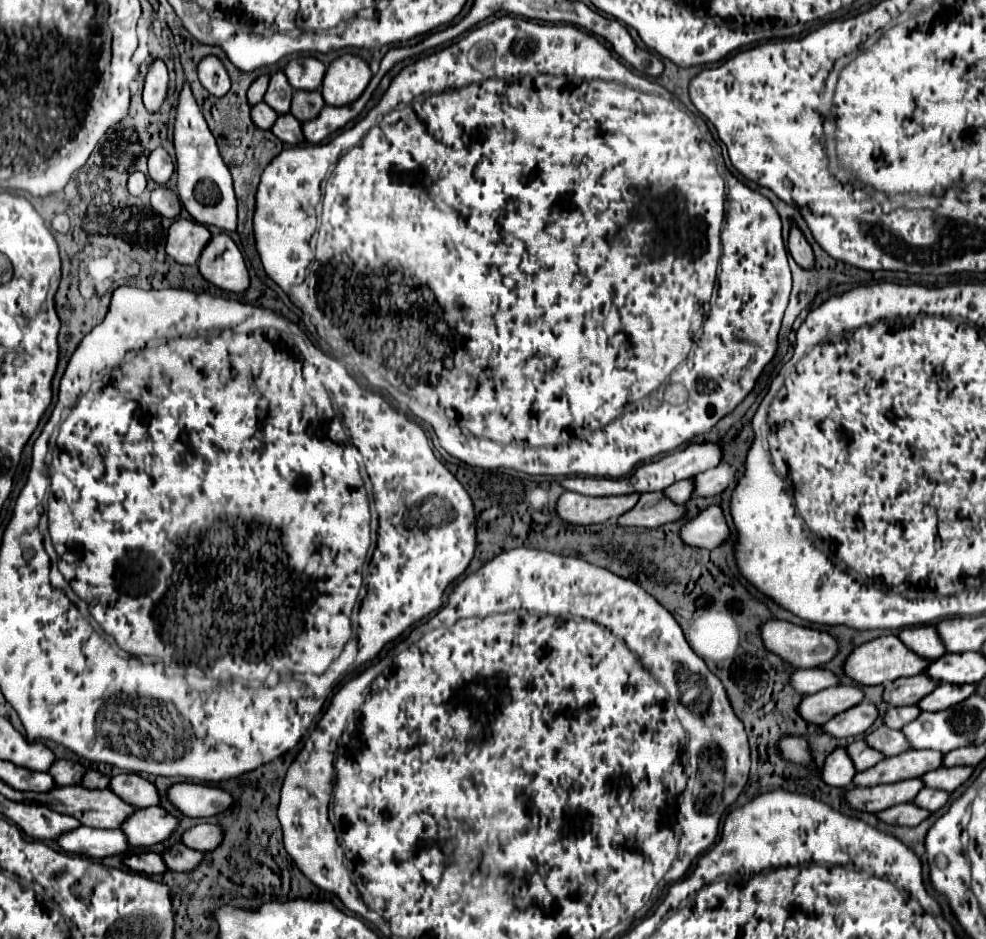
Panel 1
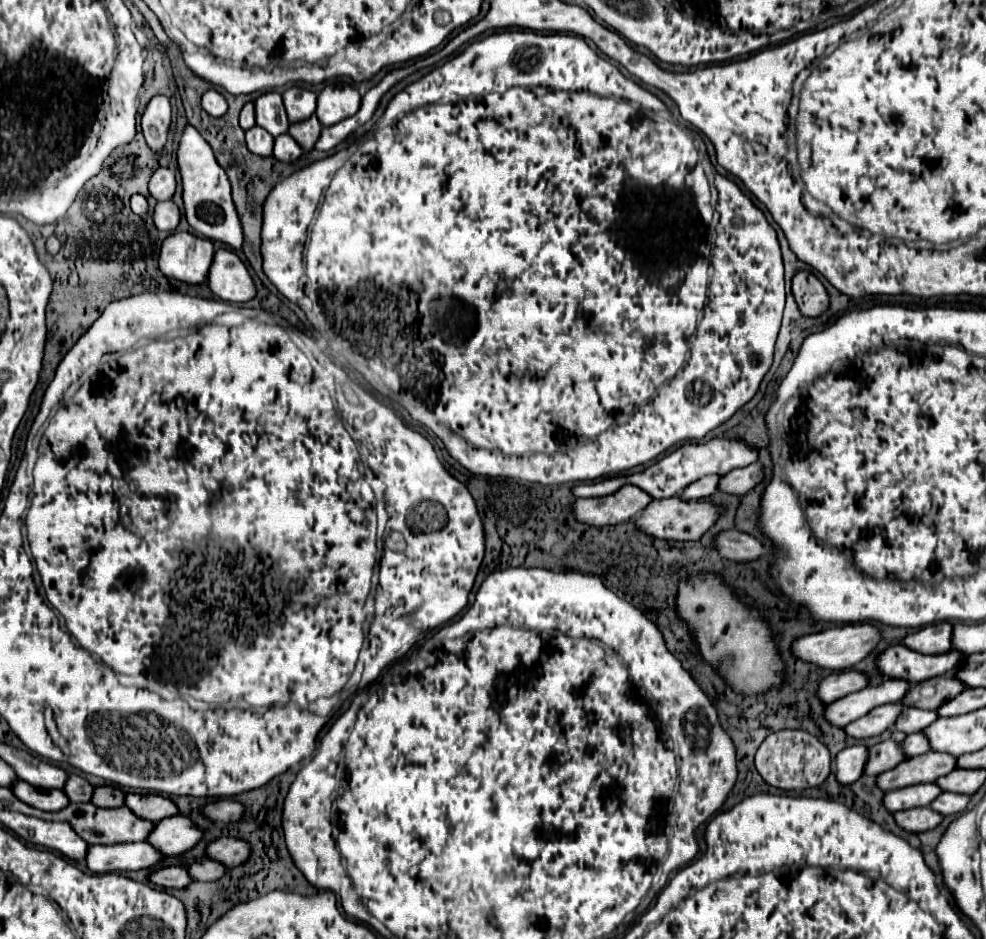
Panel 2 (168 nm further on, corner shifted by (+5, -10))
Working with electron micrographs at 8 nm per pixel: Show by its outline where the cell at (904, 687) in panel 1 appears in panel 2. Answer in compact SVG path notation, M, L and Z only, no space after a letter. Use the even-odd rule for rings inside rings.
M955 674L937 676L921 684L915 684L901 704L925 708L925 710L937 710L943 702L955 698L963 690L965 690L965 684Z

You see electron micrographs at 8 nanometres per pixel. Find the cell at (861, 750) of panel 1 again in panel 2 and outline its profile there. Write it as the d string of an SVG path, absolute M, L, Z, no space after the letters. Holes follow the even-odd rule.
M885 740L869 750L869 764L865 766L865 774L869 776L879 776L881 772L887 772L895 768L901 760L905 760L905 754L901 750L901 744L895 740Z

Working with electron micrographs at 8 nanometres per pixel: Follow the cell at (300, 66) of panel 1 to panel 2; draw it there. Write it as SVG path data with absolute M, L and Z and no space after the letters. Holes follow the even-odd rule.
M289 88L283 92L283 104L289 116L289 122L301 122L307 120L315 114L315 100L317 96L309 90L301 90L301 88Z

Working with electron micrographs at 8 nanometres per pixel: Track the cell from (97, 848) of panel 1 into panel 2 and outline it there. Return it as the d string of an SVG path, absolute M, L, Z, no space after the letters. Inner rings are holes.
M149 842L141 844L113 844L113 846L91 846L87 852L87 868L91 872L129 872L143 870L159 864L165 856Z

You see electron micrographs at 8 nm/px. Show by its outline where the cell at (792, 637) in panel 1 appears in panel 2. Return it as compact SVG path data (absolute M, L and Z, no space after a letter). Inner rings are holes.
M869 622L867 624L847 624L847 626L829 628L829 630L795 640L793 652L801 660L813 662L817 666L831 668L831 670L847 670L847 668L853 668L855 664L859 664L865 656L869 656L877 648L879 642L881 642L881 632L875 624L869 624Z

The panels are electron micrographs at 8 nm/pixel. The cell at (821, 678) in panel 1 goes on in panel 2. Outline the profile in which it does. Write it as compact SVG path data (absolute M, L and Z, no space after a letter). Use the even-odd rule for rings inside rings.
M843 670L829 674L819 686L819 698L825 704L831 704L851 692L857 692L869 684L869 676L857 670Z

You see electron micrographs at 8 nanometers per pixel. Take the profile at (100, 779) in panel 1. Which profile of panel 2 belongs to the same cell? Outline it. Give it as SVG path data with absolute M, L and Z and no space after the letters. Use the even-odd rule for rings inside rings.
M101 786L101 788L95 788L95 794L93 794L93 804L97 804L99 808L119 808L125 804L123 800L123 790L117 788L117 786Z

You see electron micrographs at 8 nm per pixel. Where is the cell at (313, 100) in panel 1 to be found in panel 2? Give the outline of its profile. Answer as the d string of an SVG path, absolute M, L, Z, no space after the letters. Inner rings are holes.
M311 116L309 120L303 120L303 122L297 122L289 128L289 134L293 136L293 140L297 144L301 144L301 148L305 152L311 152L315 148L315 142L319 140L319 134L321 134L321 122L317 120L317 116Z

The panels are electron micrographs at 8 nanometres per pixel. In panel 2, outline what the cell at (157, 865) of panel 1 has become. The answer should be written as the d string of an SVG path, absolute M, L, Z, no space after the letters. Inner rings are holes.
M163 866L151 874L151 882L161 888L187 888L193 878L185 866Z

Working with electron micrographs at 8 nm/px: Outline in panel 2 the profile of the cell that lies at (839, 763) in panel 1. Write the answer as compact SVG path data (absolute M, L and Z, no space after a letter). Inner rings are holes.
M849 746L841 750L835 758L837 762L837 780L841 784L853 784L861 778L863 768L867 764L869 748L867 746Z

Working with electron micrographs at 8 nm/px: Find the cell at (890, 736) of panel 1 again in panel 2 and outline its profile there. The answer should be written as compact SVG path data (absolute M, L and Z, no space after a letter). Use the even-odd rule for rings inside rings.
M915 732L915 734L909 734L901 746L905 748L905 756L911 758L911 756L917 756L917 754L925 754L929 752L929 738L925 736L925 732Z

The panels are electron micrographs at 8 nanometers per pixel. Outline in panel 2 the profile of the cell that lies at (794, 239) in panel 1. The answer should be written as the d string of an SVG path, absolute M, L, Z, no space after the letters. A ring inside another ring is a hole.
M799 270L791 284L799 312L807 318L817 318L829 308L829 294L825 286L807 270Z

